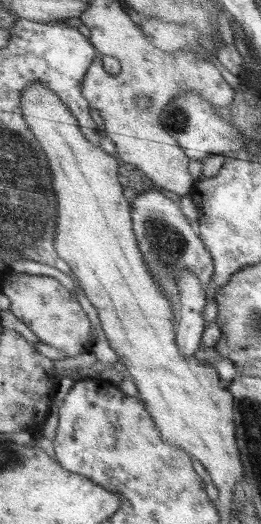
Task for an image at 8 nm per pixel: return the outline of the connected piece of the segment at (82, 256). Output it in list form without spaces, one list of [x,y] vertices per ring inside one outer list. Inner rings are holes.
[[[34,81],[26,87],[20,105],[29,129],[39,139],[53,169],[59,217],[54,239],[57,255],[69,265],[71,276],[77,278],[79,287],[97,310],[109,346],[116,352],[119,361],[125,364],[128,375],[136,383],[139,398],[159,428],[162,440],[173,447],[184,449],[193,459],[199,459],[208,471],[209,479],[219,489],[217,501],[221,502],[217,503],[229,505],[235,484],[238,481],[243,483],[245,479],[235,437],[233,396],[227,388],[221,386],[219,374],[210,363],[199,363],[194,355],[183,357],[175,344],[177,315],[173,304],[167,300],[159,283],[155,283],[147,264],[143,262],[142,252],[139,251],[132,230],[131,208],[122,192],[126,177],[117,171],[119,164],[113,156],[85,139],[67,104],[42,83]]]

